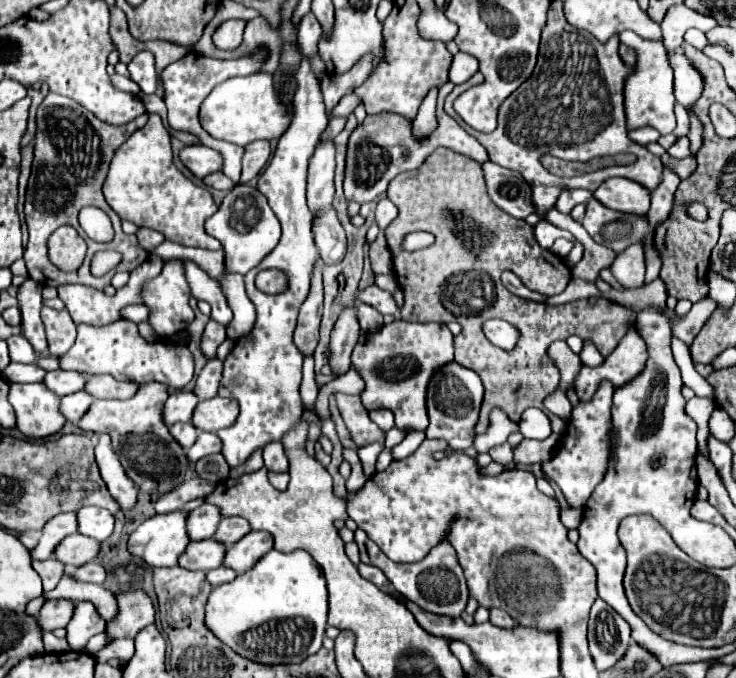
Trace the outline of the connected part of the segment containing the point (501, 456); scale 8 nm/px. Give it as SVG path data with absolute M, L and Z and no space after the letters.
M505 442L500 446L495 446L489 451L489 454L493 461L499 464L508 465L513 463L513 449L508 442Z

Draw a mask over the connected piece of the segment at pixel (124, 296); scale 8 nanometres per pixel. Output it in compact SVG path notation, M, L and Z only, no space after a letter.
M150 254L148 260L146 260L142 266L138 266L138 268L134 268L134 270L130 272L128 284L122 286L120 290L116 290L114 296L106 296L102 290L96 290L96 288L86 288L86 286L80 286L80 284L68 284L57 288L58 297L65 304L75 324L86 323L94 324L94 326L112 324L114 320L120 318L120 310L122 310L124 306L128 306L128 304L140 304L140 302L142 302L142 300L140 300L140 288L142 288L144 280L158 276L160 270L162 270L162 266L164 266L164 260L162 260L160 256L156 256L156 254Z

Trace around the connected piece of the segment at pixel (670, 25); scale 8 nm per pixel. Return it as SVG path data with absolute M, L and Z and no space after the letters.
M672 4L670 10L666 12L664 20L660 22L660 28L664 34L664 46L668 48L668 52L682 44L682 36L688 28L708 32L714 26L716 26L716 20L712 16L698 14L690 8L686 8L684 4Z

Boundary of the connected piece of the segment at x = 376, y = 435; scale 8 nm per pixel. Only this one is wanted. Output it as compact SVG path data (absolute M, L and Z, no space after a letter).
M336 394L336 402L356 446L364 446L370 442L384 442L384 432L380 432L380 428L376 428L376 424L368 418L368 412L362 406L360 396Z

